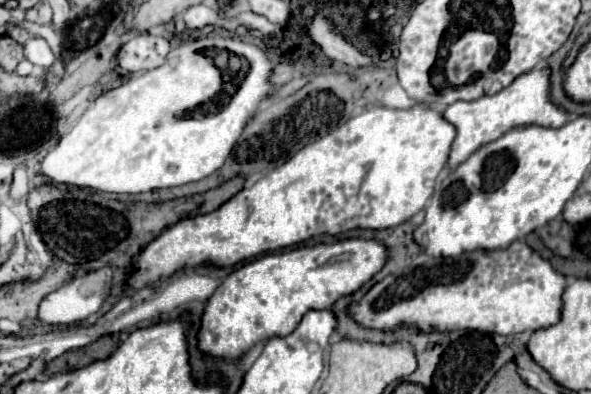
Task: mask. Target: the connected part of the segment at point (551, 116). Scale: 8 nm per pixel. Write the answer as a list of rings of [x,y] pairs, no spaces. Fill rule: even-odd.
[[[547,67],[533,69],[519,75],[509,87],[501,89],[495,95],[485,95],[477,101],[451,103],[443,111],[443,119],[457,129],[457,135],[451,145],[447,169],[453,171],[453,167],[461,165],[473,151],[477,151],[477,147],[483,147],[485,143],[499,139],[501,135],[505,135],[505,131],[513,127],[527,127],[529,123],[541,123],[541,127],[561,127],[561,123],[565,123],[567,117],[569,115],[563,109],[549,103],[549,69]]]

